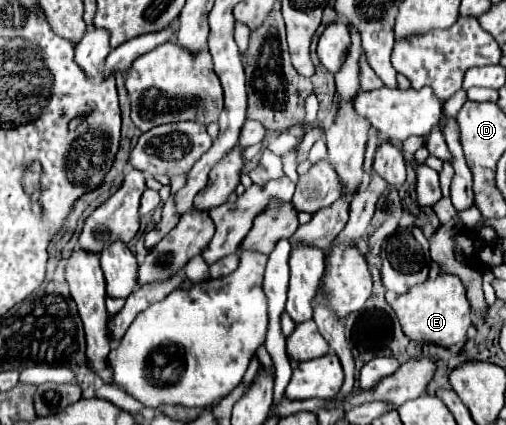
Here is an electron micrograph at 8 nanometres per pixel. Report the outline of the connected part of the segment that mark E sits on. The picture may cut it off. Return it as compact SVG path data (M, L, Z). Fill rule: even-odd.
M440 273L436 279L428 279L422 285L412 287L408 293L400 295L392 309L396 311L402 331L418 343L434 343L442 347L452 347L466 341L466 333L472 325L472 307L466 297L466 289L456 275Z

